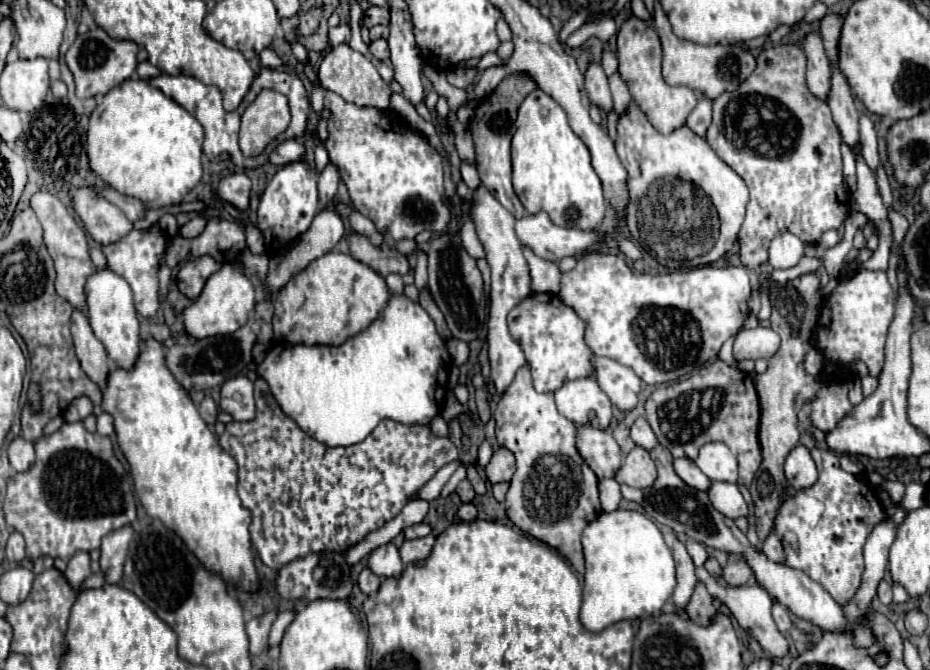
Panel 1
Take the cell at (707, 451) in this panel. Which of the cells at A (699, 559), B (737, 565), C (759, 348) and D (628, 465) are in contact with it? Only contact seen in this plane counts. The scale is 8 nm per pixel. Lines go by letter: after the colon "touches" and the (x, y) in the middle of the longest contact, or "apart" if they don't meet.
A: apart
B: apart
C: apart
D: apart

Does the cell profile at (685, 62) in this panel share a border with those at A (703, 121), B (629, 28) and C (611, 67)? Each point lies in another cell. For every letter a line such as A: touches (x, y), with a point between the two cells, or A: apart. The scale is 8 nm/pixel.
A: touches (705, 96)
B: touches (661, 63)
C: apart

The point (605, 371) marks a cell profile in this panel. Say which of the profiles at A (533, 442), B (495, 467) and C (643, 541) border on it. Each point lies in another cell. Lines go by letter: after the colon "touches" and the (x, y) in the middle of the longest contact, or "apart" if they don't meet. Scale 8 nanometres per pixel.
A: apart
B: apart
C: apart

